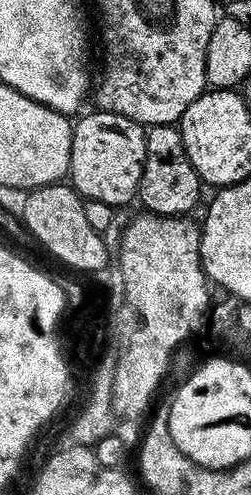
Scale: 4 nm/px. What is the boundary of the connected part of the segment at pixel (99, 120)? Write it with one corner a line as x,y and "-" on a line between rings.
97,109
73,124
72,153
70,154
69,182
83,200
104,201
109,207
121,208
121,203
133,200
138,194
144,169
146,131
143,124
116,113

